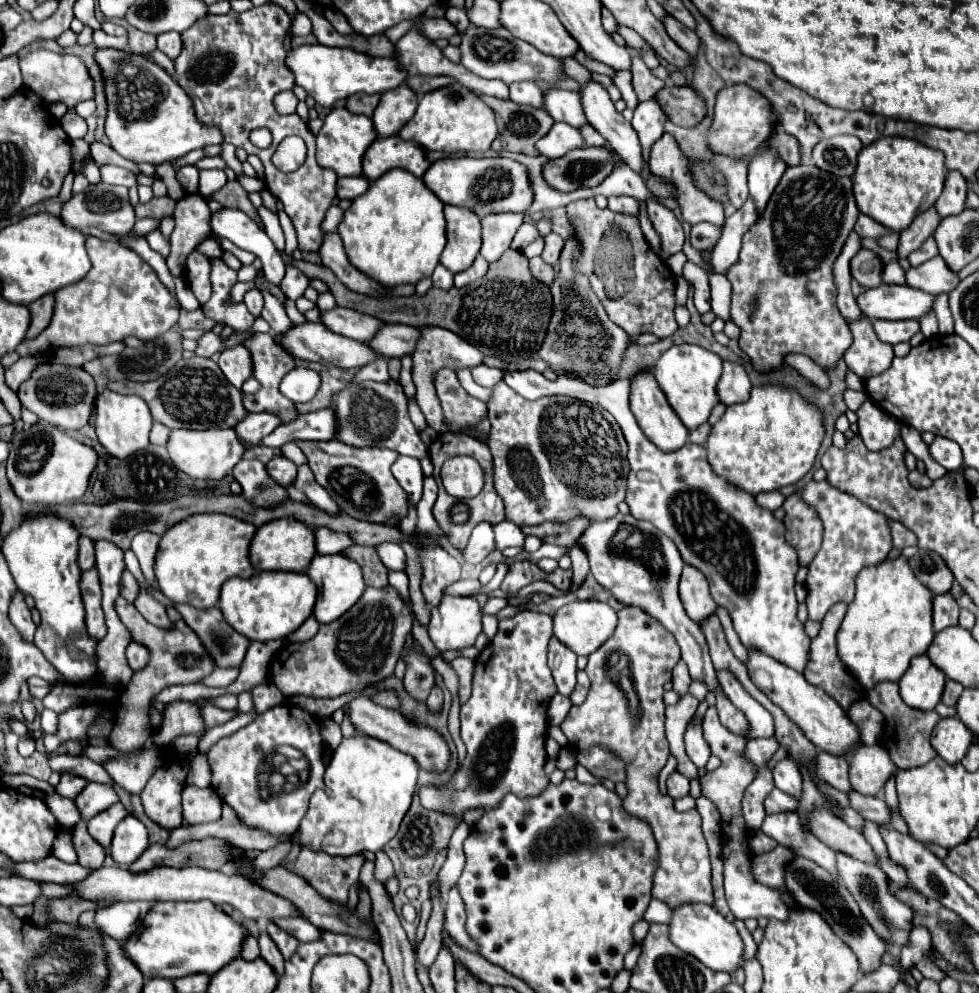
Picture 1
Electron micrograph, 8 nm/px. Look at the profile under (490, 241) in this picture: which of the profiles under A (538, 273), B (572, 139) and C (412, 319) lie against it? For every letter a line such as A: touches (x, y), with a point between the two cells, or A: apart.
A: apart
B: apart
C: touches (500, 256)

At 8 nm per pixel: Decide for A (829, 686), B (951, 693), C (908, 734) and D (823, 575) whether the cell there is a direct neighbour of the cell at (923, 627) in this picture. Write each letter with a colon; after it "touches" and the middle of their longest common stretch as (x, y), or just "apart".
A: touches (840, 656)
B: apart
C: touches (880, 682)
D: touches (858, 574)

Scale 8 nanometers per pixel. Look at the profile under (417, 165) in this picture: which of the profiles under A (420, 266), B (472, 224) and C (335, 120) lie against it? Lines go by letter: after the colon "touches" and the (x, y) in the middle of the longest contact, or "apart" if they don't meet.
A: touches (398, 167)
B: apart
C: touches (364, 154)

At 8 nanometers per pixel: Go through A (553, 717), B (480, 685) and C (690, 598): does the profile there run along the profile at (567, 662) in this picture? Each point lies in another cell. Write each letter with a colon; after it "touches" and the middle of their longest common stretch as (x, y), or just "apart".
A: touches (562, 695)
B: touches (549, 667)
C: apart

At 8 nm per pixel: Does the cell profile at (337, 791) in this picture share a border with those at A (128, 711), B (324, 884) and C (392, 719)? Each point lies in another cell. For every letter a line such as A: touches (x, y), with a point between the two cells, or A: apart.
A: apart
B: touches (328, 854)
C: touches (392, 747)

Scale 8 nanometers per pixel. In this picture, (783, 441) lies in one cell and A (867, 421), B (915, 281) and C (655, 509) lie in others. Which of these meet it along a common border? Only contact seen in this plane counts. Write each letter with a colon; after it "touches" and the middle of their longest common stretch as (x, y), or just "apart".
A: apart
B: apart
C: touches (723, 478)

